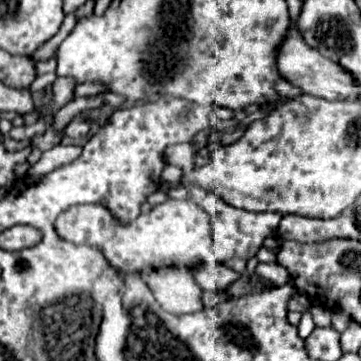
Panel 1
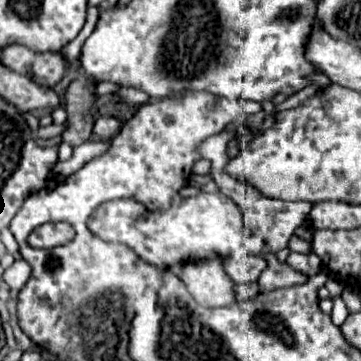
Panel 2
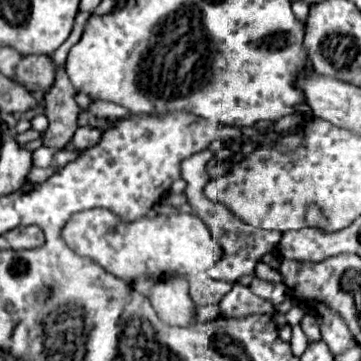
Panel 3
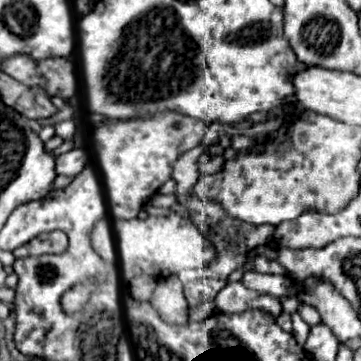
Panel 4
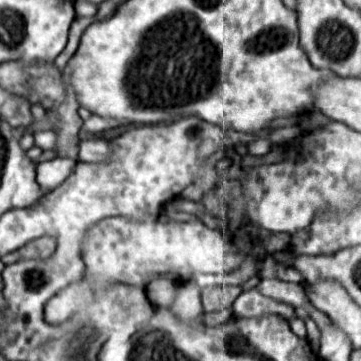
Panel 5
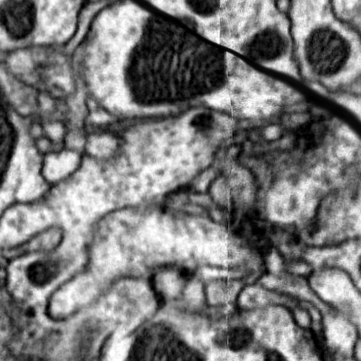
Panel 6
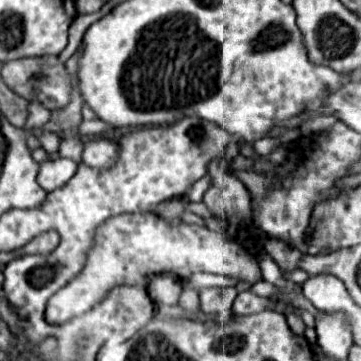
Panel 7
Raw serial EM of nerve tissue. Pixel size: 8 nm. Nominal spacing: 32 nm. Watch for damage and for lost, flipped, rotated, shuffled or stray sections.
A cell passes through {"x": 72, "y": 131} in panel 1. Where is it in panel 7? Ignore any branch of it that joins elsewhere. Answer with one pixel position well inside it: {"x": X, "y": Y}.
{"x": 101, "y": 156}

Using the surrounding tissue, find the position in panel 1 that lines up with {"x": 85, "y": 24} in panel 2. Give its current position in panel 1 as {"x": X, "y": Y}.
{"x": 61, "y": 27}

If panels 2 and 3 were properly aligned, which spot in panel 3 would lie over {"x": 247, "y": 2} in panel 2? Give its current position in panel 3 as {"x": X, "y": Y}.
{"x": 235, "y": 25}

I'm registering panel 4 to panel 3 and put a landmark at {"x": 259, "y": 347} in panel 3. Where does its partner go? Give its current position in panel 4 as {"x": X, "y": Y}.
{"x": 259, "y": 341}

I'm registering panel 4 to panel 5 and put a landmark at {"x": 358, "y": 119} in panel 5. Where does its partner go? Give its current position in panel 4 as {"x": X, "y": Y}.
{"x": 342, "y": 111}

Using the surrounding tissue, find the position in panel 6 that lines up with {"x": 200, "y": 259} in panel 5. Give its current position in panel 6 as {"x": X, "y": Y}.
{"x": 205, "y": 252}

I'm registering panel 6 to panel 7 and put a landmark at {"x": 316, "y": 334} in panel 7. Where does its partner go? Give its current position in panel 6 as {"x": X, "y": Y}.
{"x": 321, "y": 326}

